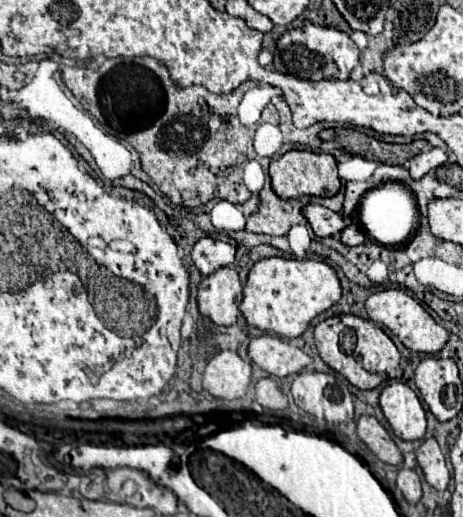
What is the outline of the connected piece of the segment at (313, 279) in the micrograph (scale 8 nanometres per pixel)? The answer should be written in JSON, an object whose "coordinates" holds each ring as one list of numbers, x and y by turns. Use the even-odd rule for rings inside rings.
{"coordinates":[[269,257,257,261,251,267,249,279,243,285,243,301,239,305,239,311,249,325,293,339,303,335,311,319,333,307,339,299,341,283,337,279,335,269,325,261]]}

